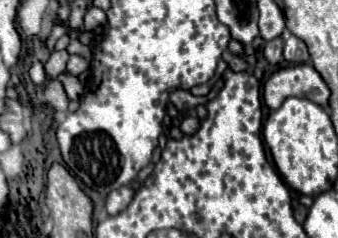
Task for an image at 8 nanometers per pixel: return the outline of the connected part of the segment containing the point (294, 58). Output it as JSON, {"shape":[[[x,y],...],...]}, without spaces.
{"shape":[[[293,34],[285,36],[285,42],[283,42],[283,58],[287,62],[293,62],[293,64],[307,64],[309,62],[309,52],[307,52],[305,42],[299,40]]]}

